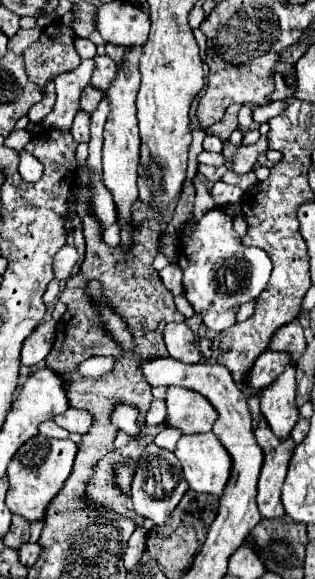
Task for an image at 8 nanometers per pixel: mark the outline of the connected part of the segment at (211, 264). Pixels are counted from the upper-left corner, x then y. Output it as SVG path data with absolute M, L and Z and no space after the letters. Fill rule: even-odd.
M210 209L198 221L190 217L188 223L192 233L188 239L182 241L178 253L178 265L184 273L184 297L192 305L192 309L202 317L202 323L216 333L234 325L234 315L238 307L246 301L254 301L262 293L272 271L270 257L262 249L244 247L240 243L240 237L234 231L232 221L234 221L232 213L222 209ZM228 273L238 275L240 289L228 291L230 289L226 283Z

